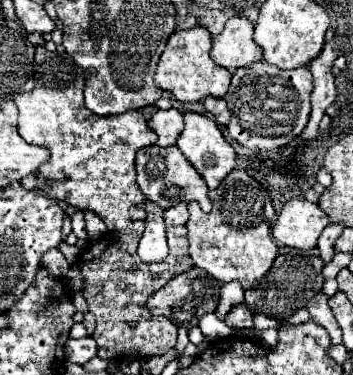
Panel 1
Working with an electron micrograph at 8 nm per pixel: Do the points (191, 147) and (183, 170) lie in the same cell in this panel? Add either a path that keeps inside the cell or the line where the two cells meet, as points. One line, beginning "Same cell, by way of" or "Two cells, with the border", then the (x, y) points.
Two cells, with the border (175, 145), (192, 163), (192, 166), (196, 168), (198, 174), (206, 181), (209, 189)

